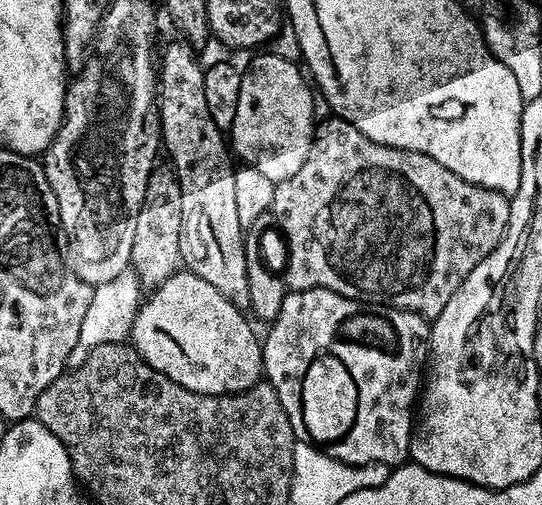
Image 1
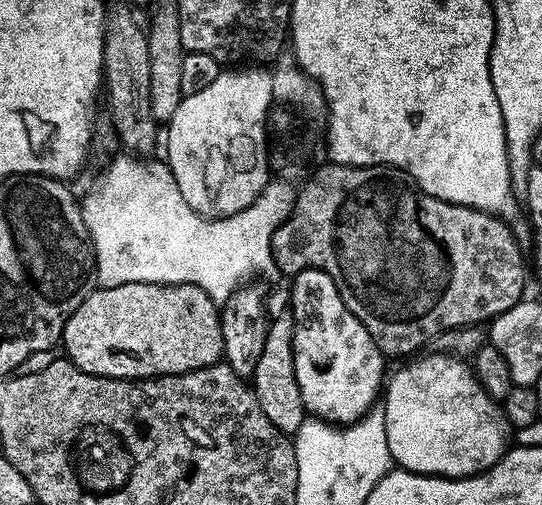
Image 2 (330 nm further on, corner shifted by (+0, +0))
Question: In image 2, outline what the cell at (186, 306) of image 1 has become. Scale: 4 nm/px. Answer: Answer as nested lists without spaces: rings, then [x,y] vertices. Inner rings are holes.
[[[130,282],[129,284],[114,286],[113,288],[97,287],[84,299],[82,306],[78,306],[78,310],[74,310],[74,314],[70,314],[70,318],[64,327],[62,348],[63,344],[63,355],[71,360],[74,366],[78,366],[82,371],[89,372],[95,376],[113,376],[119,380],[135,380],[153,376],[177,376],[179,372],[192,372],[196,368],[205,368],[215,364],[224,355],[220,308],[206,294],[206,290],[202,290],[193,284],[143,284],[142,282]]]

